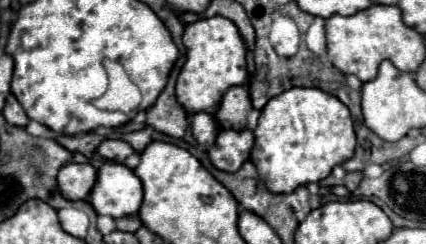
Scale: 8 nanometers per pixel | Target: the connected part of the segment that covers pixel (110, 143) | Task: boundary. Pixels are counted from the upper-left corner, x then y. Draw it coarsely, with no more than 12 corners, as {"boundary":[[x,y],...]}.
{"boundary":[[107,139],[97,153],[123,163],[133,147],[121,139]]}

